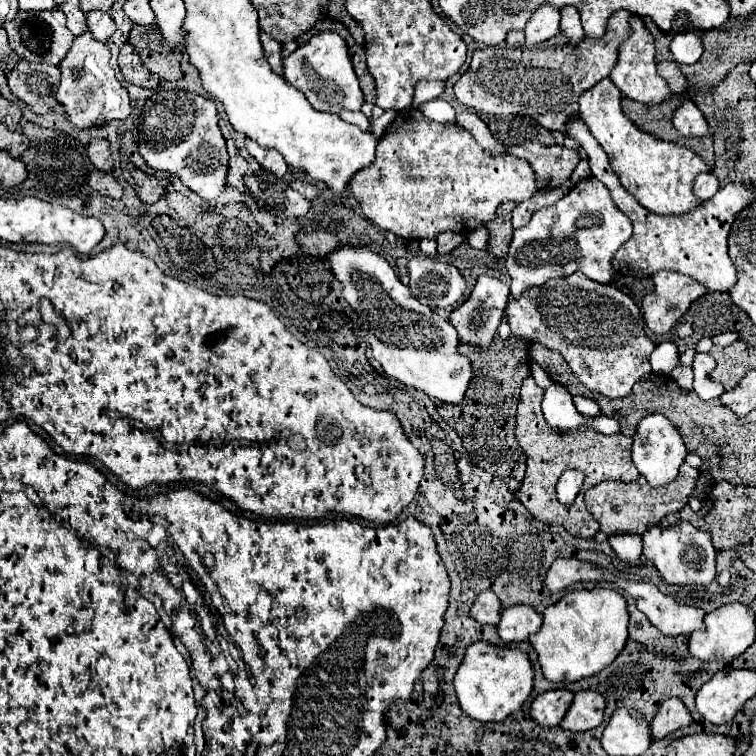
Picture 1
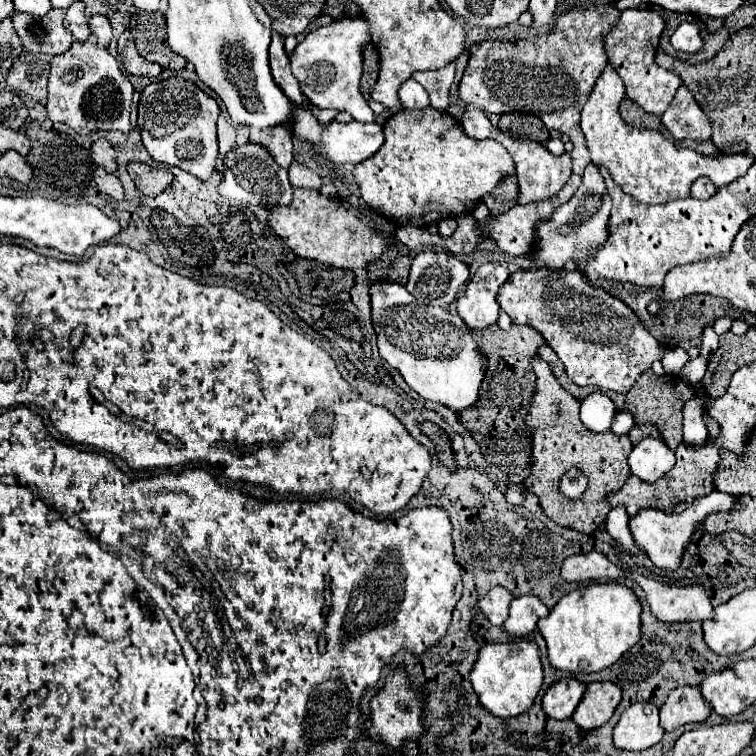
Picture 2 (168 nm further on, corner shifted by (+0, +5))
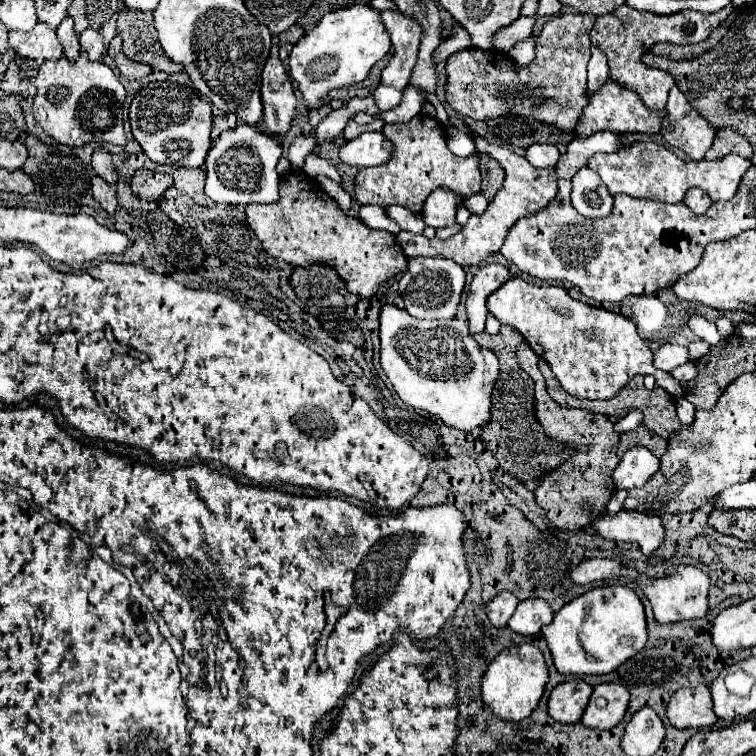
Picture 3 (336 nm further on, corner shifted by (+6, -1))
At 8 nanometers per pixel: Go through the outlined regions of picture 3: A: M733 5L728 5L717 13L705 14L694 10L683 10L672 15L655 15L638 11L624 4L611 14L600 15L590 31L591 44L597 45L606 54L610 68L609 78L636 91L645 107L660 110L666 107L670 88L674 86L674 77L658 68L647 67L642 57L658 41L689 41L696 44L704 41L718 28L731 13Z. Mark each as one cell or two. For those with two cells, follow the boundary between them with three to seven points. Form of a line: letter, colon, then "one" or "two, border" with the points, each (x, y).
A: one

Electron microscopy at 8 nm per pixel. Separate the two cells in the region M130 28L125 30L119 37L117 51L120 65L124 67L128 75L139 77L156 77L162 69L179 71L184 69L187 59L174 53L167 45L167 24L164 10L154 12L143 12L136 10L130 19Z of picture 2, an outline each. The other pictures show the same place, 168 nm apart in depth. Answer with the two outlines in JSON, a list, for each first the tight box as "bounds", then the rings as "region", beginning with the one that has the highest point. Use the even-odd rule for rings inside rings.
[{"bounds":[130,10,187,69],"region":[[[136,10],[130,19],[130,32],[141,57],[164,69],[184,69],[187,59],[174,53],[167,45],[167,24],[164,10],[143,12]]]},{"bounds":[117,30,163,77],"region":[[[125,30],[118,39],[117,51],[120,65],[124,67],[125,73],[128,75],[138,75],[139,77],[156,77],[163,67],[157,63],[151,63],[140,56],[136,49],[136,44],[130,30]]]}]

